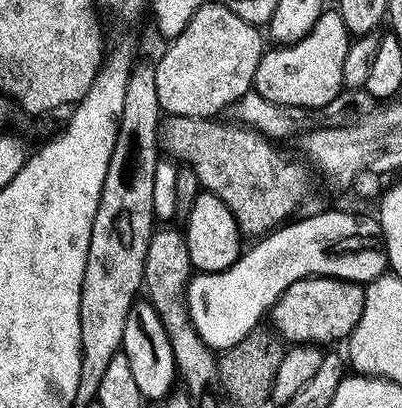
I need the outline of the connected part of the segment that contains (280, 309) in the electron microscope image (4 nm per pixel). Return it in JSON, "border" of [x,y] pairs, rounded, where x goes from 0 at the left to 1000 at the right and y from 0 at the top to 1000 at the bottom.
{"border":[[[823,681],[751,684],[719,699],[682,743],[677,801],[721,846],[831,846],[838,831],[858,833],[886,806],[905,767],[908,738],[903,696]]]}

